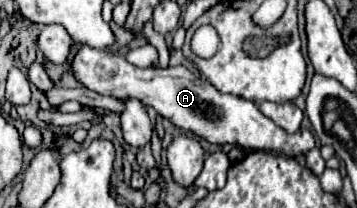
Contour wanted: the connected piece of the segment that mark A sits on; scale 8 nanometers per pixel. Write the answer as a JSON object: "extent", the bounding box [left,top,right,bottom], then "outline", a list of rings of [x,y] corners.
{"extent":[69,46,315,158],"outline":[[[83,46],[73,56],[69,64],[69,72],[85,88],[103,96],[119,98],[119,100],[135,98],[143,106],[155,108],[159,116],[163,116],[177,128],[191,132],[215,146],[233,144],[249,152],[267,152],[273,156],[281,154],[285,158],[305,156],[315,146],[315,138],[309,130],[299,130],[295,134],[285,132],[271,118],[267,118],[255,102],[217,92],[205,78],[201,80],[199,76],[189,72],[185,66],[137,68],[119,54]]]}

